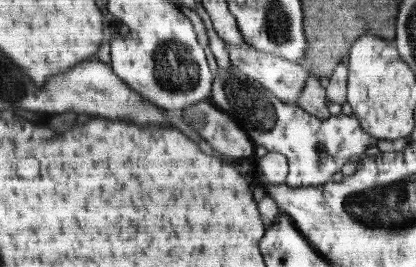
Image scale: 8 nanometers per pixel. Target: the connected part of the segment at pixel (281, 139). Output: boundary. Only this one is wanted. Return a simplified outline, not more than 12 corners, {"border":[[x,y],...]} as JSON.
{"border":[[235,69],[211,100],[289,187],[329,183],[379,143],[355,115],[319,119]]}

